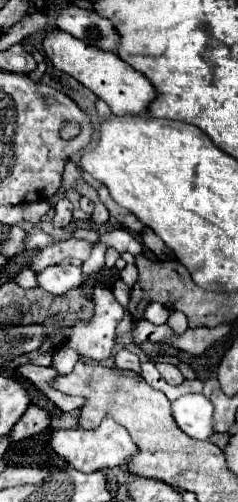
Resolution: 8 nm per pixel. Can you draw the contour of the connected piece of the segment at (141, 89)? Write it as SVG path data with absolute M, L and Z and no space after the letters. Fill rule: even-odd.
M63 30L47 34L45 40L43 40L43 50L45 50L49 60L51 60L51 54L53 54L53 66L57 70L63 70L63 72L71 74L75 80L79 80L95 96L105 100L107 106L111 108L111 112L117 114L117 116L119 114L145 114L145 110L157 98L157 90L147 80L147 76L133 70L117 54L103 52L103 50L99 50L95 46L87 46L85 42L73 38L71 34L67 34Z

